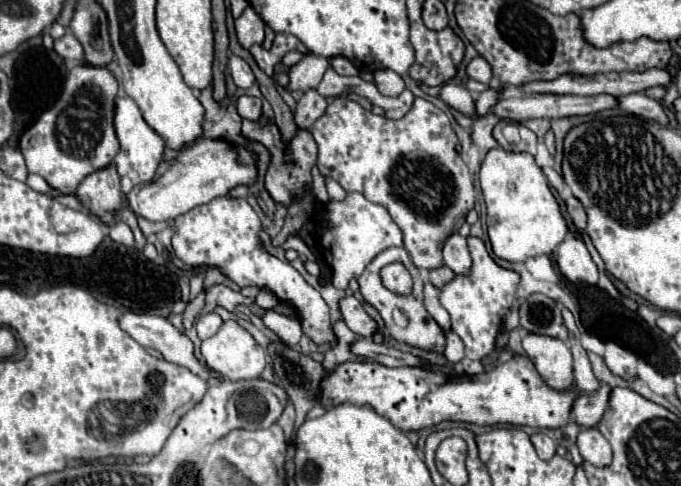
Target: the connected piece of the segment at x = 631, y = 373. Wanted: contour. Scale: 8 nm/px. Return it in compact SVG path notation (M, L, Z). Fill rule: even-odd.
M615 341L605 343L605 363L621 379L637 379L637 357L617 345Z

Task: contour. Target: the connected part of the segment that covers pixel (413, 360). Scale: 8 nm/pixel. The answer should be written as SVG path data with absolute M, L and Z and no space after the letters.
M359 339L357 343L353 343L353 353L363 355L363 357L373 359L373 361L379 361L381 365L387 365L387 367L421 365L415 355L405 353L401 349L395 349L395 347L389 347L387 343L375 343L373 339Z

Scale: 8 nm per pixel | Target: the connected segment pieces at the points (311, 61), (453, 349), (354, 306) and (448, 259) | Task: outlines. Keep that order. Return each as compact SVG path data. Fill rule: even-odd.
M305 55L305 59L297 65L291 67L289 71L289 91L307 91L307 89L317 88L323 73L329 69L329 61L325 57L315 57L315 55Z
M445 331L445 347L443 347L443 353L441 353L447 363L455 365L459 363L463 357L465 357L465 347L461 343L461 337L455 335L453 331Z
M355 297L341 299L341 315L347 327L361 337L373 337L377 333L377 323L365 313L363 305Z
M453 233L443 245L443 261L457 275L465 275L471 269L471 255L467 249L467 239Z

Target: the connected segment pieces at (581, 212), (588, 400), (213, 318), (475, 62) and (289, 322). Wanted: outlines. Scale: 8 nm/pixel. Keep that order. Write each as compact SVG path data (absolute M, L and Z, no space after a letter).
M565 195L565 205L567 205L567 213L575 223L575 231L581 235L585 231L585 223L587 223L587 215L583 205L573 197L573 195Z
M601 385L601 389L593 395L579 395L571 409L575 423L581 427L595 427L601 421L605 407L609 405L609 391L609 385Z
M207 313L197 319L195 329L197 329L199 339L209 339L211 335L215 335L219 331L221 325L223 325L223 319L217 313Z
M475 57L467 63L467 75L469 79L475 79L475 81L481 81L481 83L489 83L493 73L491 73L491 67L489 63L483 59L483 57Z
M267 311L263 315L263 323L281 339L285 341L287 345L295 347L301 339L301 325L297 319L291 319L287 315L281 315L277 311Z

